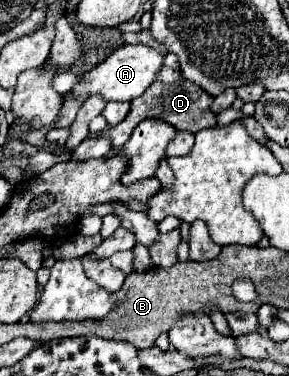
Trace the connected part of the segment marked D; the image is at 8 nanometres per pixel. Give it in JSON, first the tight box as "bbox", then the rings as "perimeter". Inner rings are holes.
{"bbox":[103,53,217,147],"perimeter":[[[167,53],[163,69],[159,71],[157,81],[153,83],[153,87],[149,87],[147,93],[143,93],[141,97],[131,101],[131,111],[119,125],[109,127],[103,133],[109,133],[109,137],[113,141],[113,147],[125,145],[129,141],[135,125],[141,123],[143,119],[163,119],[169,125],[173,125],[175,129],[197,133],[197,131],[201,131],[205,127],[215,127],[217,125],[217,117],[211,113],[211,109],[207,109],[211,103],[213,103],[213,97],[209,95],[209,103],[207,103],[207,93],[199,85],[193,85],[191,81],[185,81],[185,77],[181,77],[177,57],[173,53]]]}

